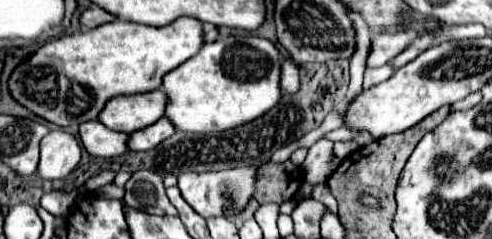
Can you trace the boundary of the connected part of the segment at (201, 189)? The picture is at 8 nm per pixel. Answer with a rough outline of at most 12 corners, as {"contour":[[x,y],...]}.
{"contour":[[259,166],[185,172],[179,190],[203,218],[235,216]]}

